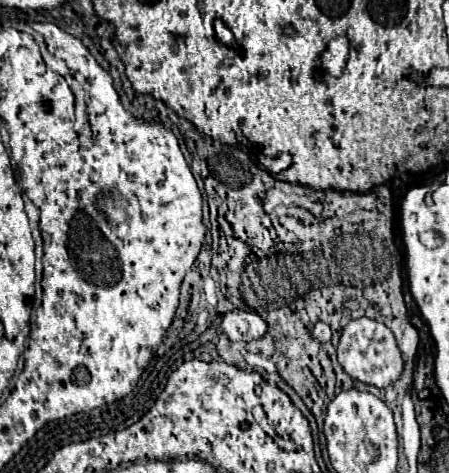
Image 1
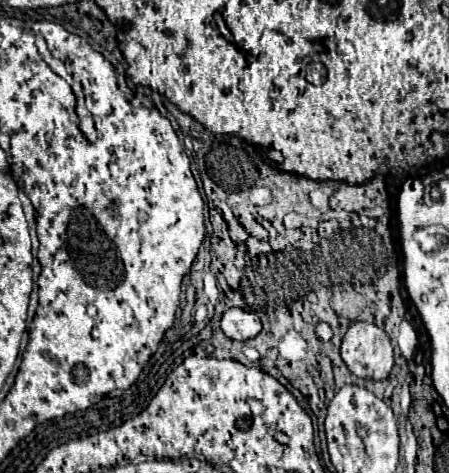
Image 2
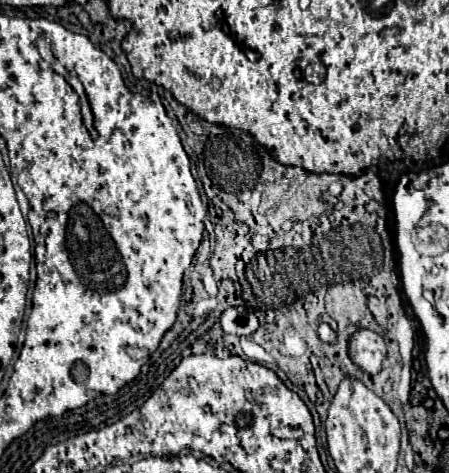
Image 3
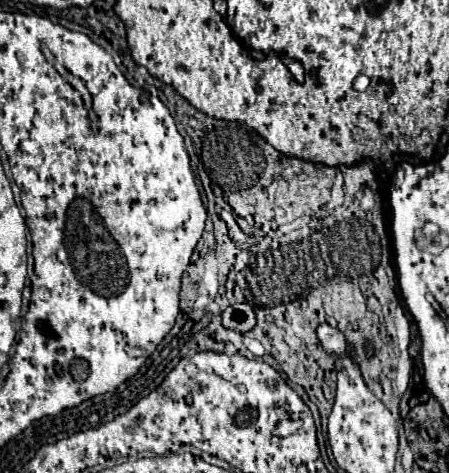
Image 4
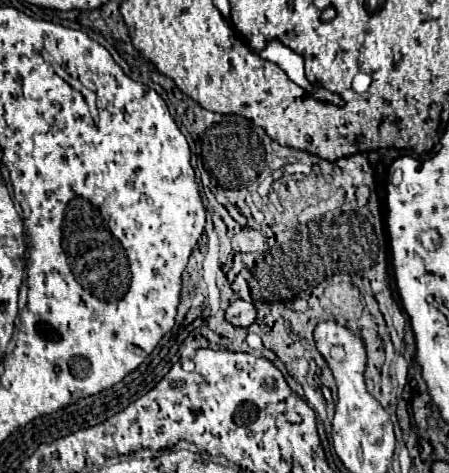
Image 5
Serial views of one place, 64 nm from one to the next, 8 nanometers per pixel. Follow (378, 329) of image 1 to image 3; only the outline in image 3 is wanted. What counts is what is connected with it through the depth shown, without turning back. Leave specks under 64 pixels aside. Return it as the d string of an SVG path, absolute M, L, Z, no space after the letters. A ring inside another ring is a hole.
M358 328L348 338L348 356L362 372L374 376L382 370L388 356L388 346L382 334L368 328Z

